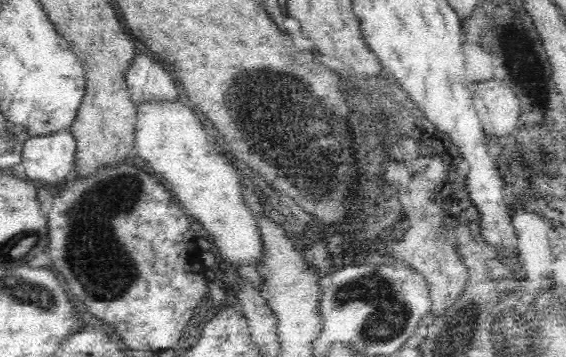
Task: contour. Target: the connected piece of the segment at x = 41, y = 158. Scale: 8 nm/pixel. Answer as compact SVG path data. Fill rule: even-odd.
M69 129L29 137L24 142L21 162L26 178L47 187L71 177L75 152L77 139Z

